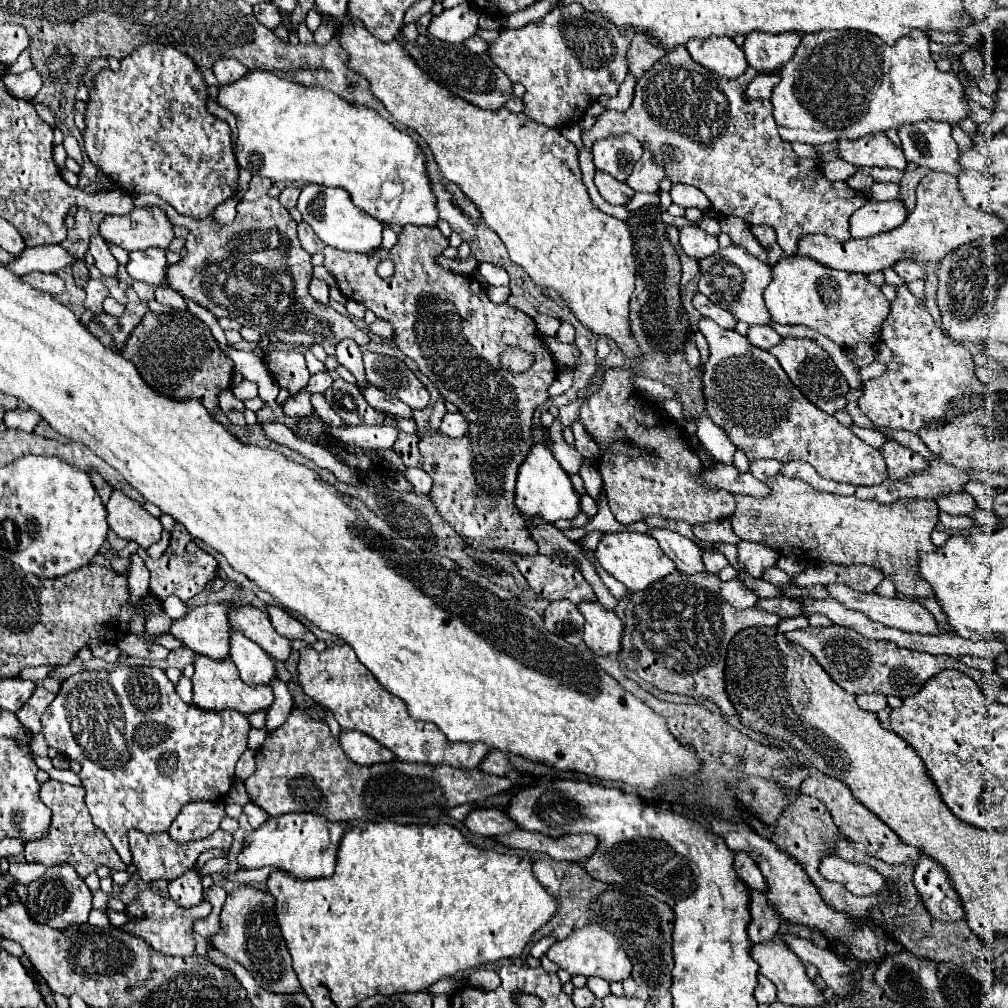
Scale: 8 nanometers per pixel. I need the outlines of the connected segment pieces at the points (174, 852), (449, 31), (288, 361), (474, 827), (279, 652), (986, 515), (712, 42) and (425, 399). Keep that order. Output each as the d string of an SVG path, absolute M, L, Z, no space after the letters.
M131 830L129 832L129 846L131 846L131 856L133 856L133 864L137 866L141 878L145 882L153 882L153 880L159 880L159 878L167 878L167 880L173 880L177 878L179 874L177 872L187 872L183 868L191 868L195 864L195 858L209 850L209 848L221 848L221 850L229 850L231 848L231 842L233 842L233 836L229 832L223 832L223 830L217 830L213 832L211 836L207 838L201 838L201 840L193 840L193 842L187 842L187 844L181 844L181 842L175 842L171 840L171 836L167 832L163 834L145 834L141 830Z
M463 2L455 8L443 10L439 16L433 16L429 32L441 42L461 44L477 32L477 20L479 12L469 2Z
M271 350L271 352L265 352L263 360L265 360L269 372L273 374L275 382L281 388L287 388L291 396L299 394L307 386L311 374L307 370L303 354Z
M475 808L467 814L465 818L465 826L481 836L497 836L497 834L507 834L517 830L517 824L503 812L497 808Z
M237 606L229 618L233 620L231 624L235 632L241 632L243 636L259 644L271 658L281 662L289 658L291 640L275 632L269 616L263 610L255 606Z
M977 508L977 510L971 514L971 518L973 518L977 524L989 526L989 528L993 528L993 526L997 526L997 522L1001 522L999 516L995 516L991 510L985 510L985 508Z
M709 38L709 40L689 40L687 50L695 62L703 68L713 70L725 78L739 78L747 70L745 52L731 38Z
M365 352L363 362L369 384L397 396L413 410L425 408L429 404L429 392L403 360L385 354Z

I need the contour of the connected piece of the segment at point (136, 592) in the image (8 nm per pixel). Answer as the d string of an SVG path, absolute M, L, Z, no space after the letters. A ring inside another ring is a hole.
M131 554L131 572L129 572L129 588L131 588L131 600L137 602L145 592L149 592L149 570L145 568L145 562L139 558L139 554Z

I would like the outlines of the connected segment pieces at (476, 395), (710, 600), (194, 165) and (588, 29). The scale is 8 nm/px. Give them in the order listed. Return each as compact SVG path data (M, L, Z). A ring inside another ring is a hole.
M299 222L299 242L309 254L323 254L325 268L335 276L339 290L355 302L367 306L377 318L385 318L395 328L395 344L397 348L409 356L427 376L439 394L455 404L459 412L469 420L469 432L461 438L449 436L423 436L419 440L419 450L423 456L423 470L433 478L433 488L429 492L429 500L437 508L439 516L443 516L461 536L463 540L477 550L499 550L513 554L537 554L537 542L531 538L525 528L525 520L517 516L517 508L513 504L515 498L515 478L517 470L527 458L533 446L533 412L537 406L549 400L549 386L557 378L559 368L543 342L543 336L537 332L533 318L523 314L521 310L511 308L509 304L493 304L483 292L481 284L463 274L455 274L437 264L437 256L449 246L449 240L437 230L427 226L405 226L399 234L399 242L393 250L375 250L371 254L349 254L345 250L335 250L323 244L317 234L305 224ZM381 260L391 260L395 264L395 272L389 278L381 278L377 274L377 264ZM507 348L521 348L529 352L535 362L525 372L509 372L501 364L501 354Z
M673 572L665 576L663 580L651 584L649 588L641 592L633 592L627 604L627 630L623 636L623 650L621 650L621 660L623 664L633 670L639 678L647 680L659 690L665 692L675 692L691 698L707 698L715 702L725 716L735 716L735 708L727 698L725 692L725 680L723 680L723 668L725 668L725 654L729 640L743 628L749 626L775 626L781 618L775 614L769 614L761 610L759 606L753 608L733 608L727 600L721 600L719 594L719 578L709 572L701 574L683 574L683 572Z
M159 42L143 44L121 60L119 72L99 72L95 76L95 90L89 94L87 130L83 134L85 152L91 164L107 174L123 192L131 196L157 194L179 214L191 218L207 218L221 202L235 196L239 166L233 158L231 128L207 112L207 84L189 56Z
M567 4L517 30L503 28L489 54L511 82L525 86L525 116L545 126L573 126L599 96L617 94L627 76L625 52L631 40L633 32L621 36L615 24L585 12L579 4Z

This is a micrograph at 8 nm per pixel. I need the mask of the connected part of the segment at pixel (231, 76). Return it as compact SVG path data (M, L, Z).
M221 58L221 60L217 60L213 64L213 74L219 80L219 84L225 86L225 84L231 84L231 82L239 80L241 76L245 76L247 74L247 68L239 60Z

